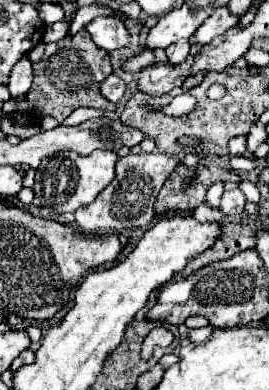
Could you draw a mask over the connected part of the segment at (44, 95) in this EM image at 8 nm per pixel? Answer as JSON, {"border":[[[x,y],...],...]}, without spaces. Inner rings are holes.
{"border":[[[80,29],[76,35],[66,35],[60,41],[48,43],[44,57],[34,65],[34,83],[26,93],[26,101],[34,105],[28,113],[32,123],[40,123],[46,117],[54,117],[62,123],[78,107],[94,107],[100,111],[116,111],[112,101],[106,101],[100,93],[100,83],[112,73],[110,55],[104,49],[98,49],[90,35]]]}

